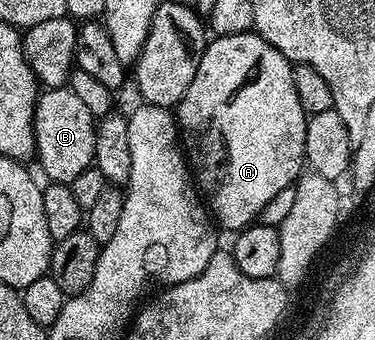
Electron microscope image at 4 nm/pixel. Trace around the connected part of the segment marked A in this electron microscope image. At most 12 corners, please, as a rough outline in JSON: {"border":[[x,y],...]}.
{"border":[[206,42],[175,118],[229,233],[306,166],[293,64]]}

